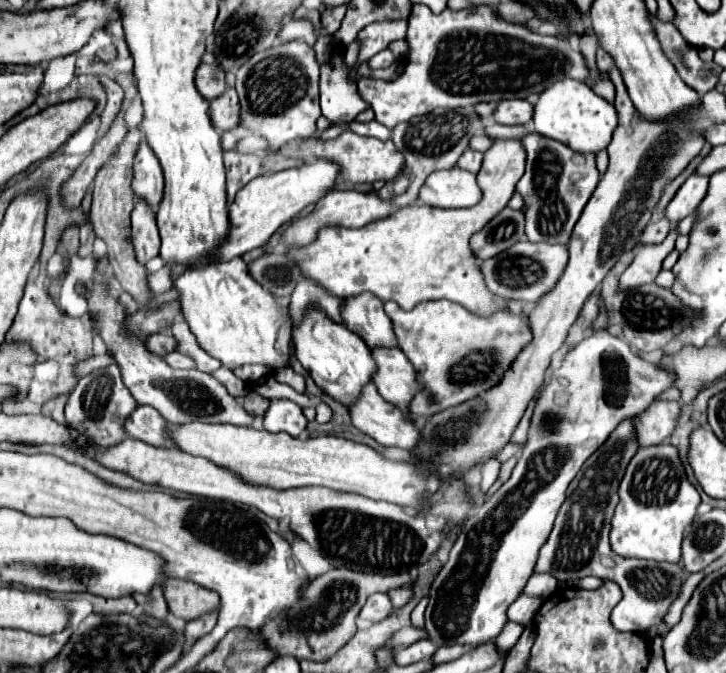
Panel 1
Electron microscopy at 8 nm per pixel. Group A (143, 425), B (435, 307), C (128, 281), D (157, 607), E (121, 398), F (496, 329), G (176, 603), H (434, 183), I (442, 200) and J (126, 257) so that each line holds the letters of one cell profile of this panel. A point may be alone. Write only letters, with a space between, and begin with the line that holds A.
A
B F
C J
D
E
G
H I

